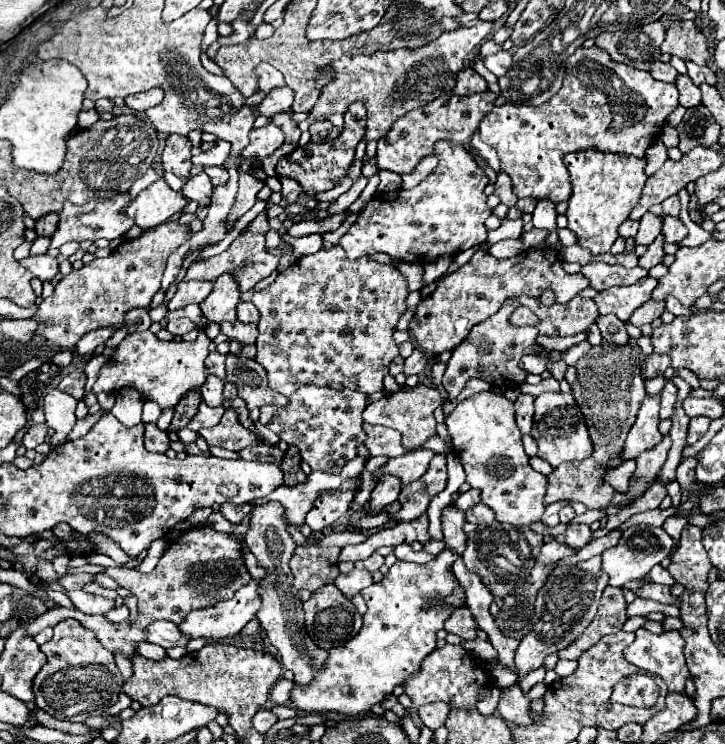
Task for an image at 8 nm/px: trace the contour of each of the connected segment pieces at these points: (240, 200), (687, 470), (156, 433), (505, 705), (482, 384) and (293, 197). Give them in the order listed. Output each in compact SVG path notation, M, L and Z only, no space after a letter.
M240 173L240 181L238 181L238 195L236 195L236 203L230 209L228 215L228 223L234 223L240 215L244 215L256 201L256 193L262 189L262 181L256 179L250 173Z
M686 457L686 459L682 459L682 463L678 465L676 479L678 479L678 483L682 485L684 491L698 493L698 491L704 489L704 487L700 487L700 485L696 483L696 479L694 479L694 469L696 469L696 465L698 465L698 459L696 459L696 457Z
M146 425L146 433L144 433L144 443L146 449L152 453L166 453L170 449L170 439L166 431L160 431L156 425Z
M544 682L536 683L530 691L522 691L518 685L512 685L506 693L502 693L498 703L498 713L506 723L518 727L530 727L536 721L530 717L530 705L534 699L543 697L548 686Z
M470 379L470 381L466 383L466 387L462 389L462 393L458 395L456 403L464 401L466 397L470 397L470 395L474 395L474 393L478 393L478 391L486 391L486 389L492 389L492 385L486 383L486 381L480 381L480 379Z
M278 177L280 181L282 181L282 197L288 201L288 205L292 205L292 203L296 203L298 201L298 195L302 193L302 189L300 189L300 185L294 181L294 179L284 179L284 177Z

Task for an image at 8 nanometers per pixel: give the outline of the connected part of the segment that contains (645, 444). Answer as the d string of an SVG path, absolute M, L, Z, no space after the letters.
M646 397L638 417L626 437L624 449L620 453L620 459L636 459L640 453L648 451L650 447L656 447L662 439L658 431L658 409L660 409L660 397Z

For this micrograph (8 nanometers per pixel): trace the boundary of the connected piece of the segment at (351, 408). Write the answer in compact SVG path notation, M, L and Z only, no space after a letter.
M300 387L286 407L266 405L260 409L260 423L274 431L288 445L298 447L300 457L314 469L338 475L342 467L358 455L358 445L366 441L362 413L370 405L370 397L358 391L334 391L330 387Z

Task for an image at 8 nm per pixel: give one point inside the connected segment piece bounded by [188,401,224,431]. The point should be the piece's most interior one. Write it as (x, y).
(207, 416)

